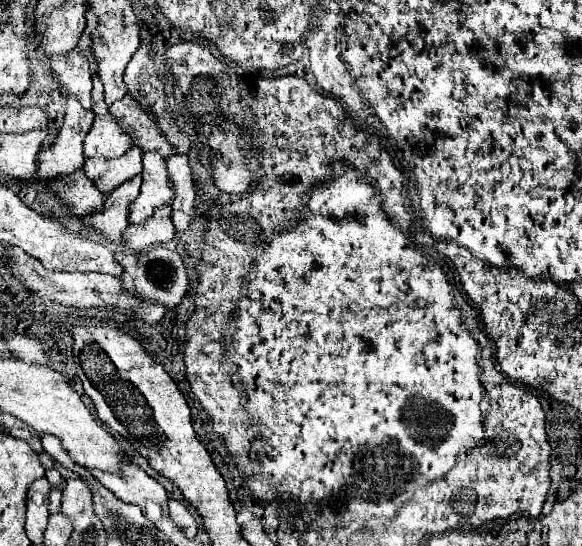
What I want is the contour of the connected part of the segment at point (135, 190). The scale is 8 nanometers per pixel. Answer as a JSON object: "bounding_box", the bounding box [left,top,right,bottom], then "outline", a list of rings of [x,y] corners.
{"bounding_box":[83,174,143,244],"outline":[[[137,174],[131,180],[127,180],[125,184],[121,184],[119,188],[115,188],[107,196],[107,206],[103,206],[99,214],[83,216],[83,222],[103,232],[107,240],[119,244],[119,240],[123,238],[123,232],[129,226],[129,204],[139,196],[141,182],[143,180]]]}

